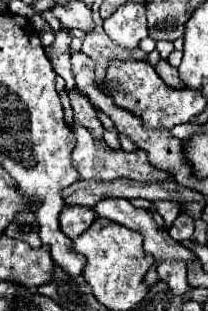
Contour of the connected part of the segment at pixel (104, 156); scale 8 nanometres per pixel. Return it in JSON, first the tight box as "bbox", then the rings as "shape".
{"bbox":[72,126,170,182],"shape":[[[74,126],[72,128],[78,140],[78,146],[72,152],[72,164],[80,172],[82,178],[86,180],[116,180],[116,178],[130,178],[136,182],[158,182],[158,180],[170,180],[166,172],[158,172],[150,162],[146,152],[136,150],[136,152],[124,152],[124,150],[110,150],[106,142],[96,140],[84,126]]]}

